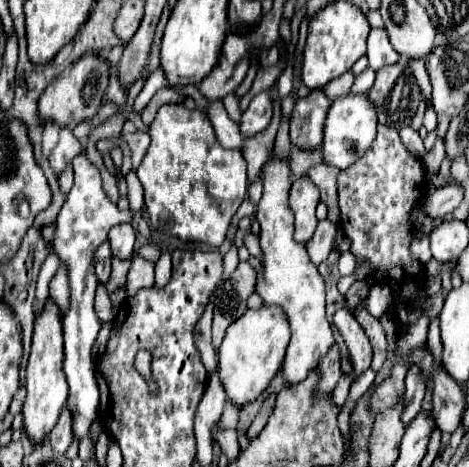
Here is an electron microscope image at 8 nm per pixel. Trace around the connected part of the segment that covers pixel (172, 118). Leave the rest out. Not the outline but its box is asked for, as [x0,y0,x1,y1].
[137,104,247,246]

